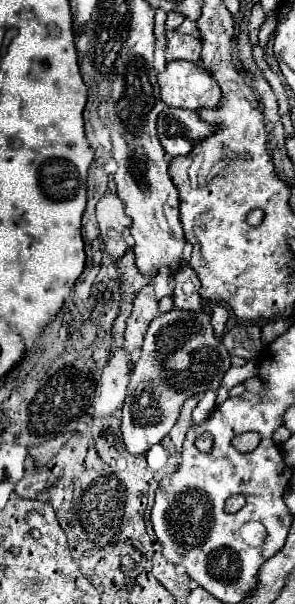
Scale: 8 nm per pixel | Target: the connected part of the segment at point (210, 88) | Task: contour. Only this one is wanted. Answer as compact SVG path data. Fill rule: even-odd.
M167 62L165 70L157 76L157 84L161 100L173 108L213 108L221 98L217 82L193 62Z

